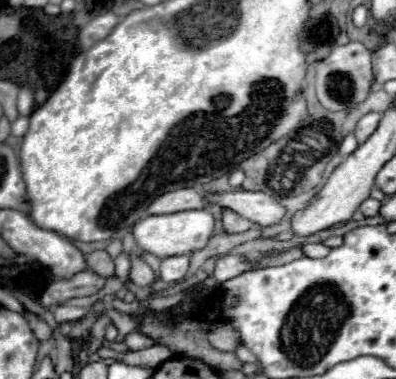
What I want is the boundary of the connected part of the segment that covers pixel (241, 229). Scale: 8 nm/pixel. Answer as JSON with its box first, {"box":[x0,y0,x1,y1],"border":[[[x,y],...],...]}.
{"box":[223,209,255,233],"border":[[[223,209],[223,225],[225,225],[227,233],[245,233],[245,231],[255,227],[249,219],[243,219],[229,209]]]}

